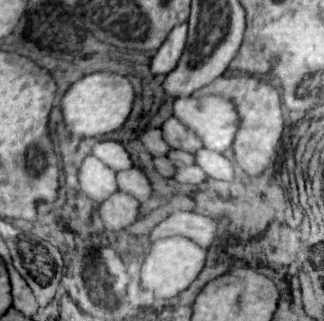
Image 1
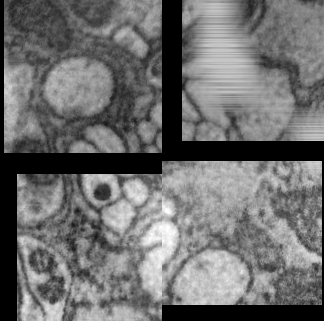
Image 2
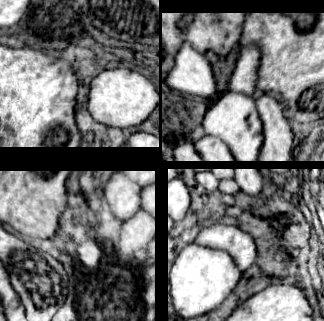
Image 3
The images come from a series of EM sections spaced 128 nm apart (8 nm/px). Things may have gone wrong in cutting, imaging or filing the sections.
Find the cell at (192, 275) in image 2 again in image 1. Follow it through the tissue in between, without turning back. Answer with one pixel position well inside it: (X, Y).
(231, 308)

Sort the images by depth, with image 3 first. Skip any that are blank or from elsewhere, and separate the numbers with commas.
3, 1, 2

